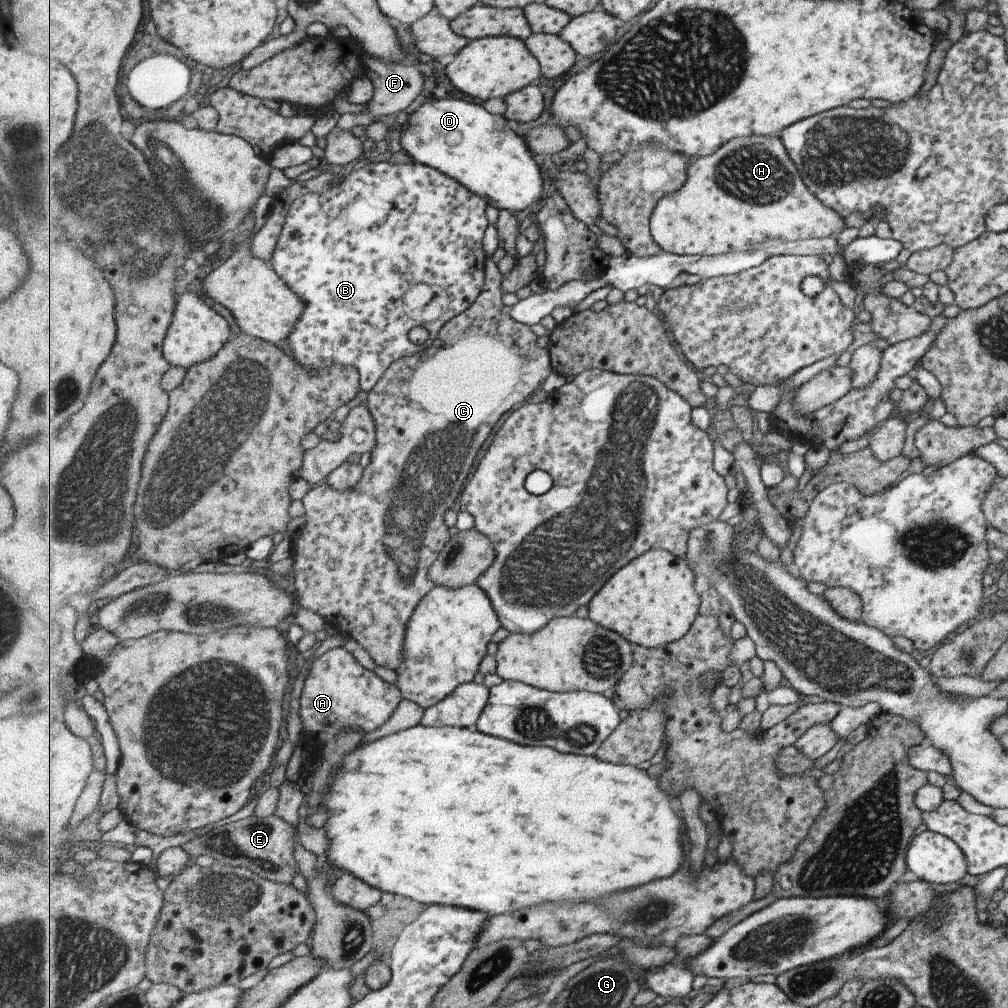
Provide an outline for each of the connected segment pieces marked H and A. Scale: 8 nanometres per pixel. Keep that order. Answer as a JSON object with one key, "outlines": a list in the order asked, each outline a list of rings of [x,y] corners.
{"outlines":[[[[777,136],[737,138],[713,156],[695,160],[687,184],[667,194],[650,220],[659,246],[676,255],[722,255],[780,241],[825,238],[845,226],[837,210],[823,206],[809,191]]],[[[343,648],[331,650],[317,656],[311,661],[307,669],[304,687],[300,697],[300,718],[302,722],[302,739],[308,752],[311,752],[311,760],[319,756],[319,750],[323,749],[327,742],[331,742],[335,736],[341,736],[341,732],[373,732],[381,728],[391,715],[397,710],[402,701],[402,692],[395,683],[389,684],[383,678],[378,678],[373,671],[367,670],[355,660],[355,656]]]]}

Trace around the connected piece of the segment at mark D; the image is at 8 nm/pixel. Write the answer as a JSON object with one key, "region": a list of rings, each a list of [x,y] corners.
{"region":[[[431,97],[409,115],[405,126],[399,131],[400,144],[413,161],[439,169],[443,174],[458,180],[471,192],[483,196],[489,205],[499,211],[505,209],[514,213],[517,210],[525,210],[543,194],[543,172],[524,137],[515,134],[507,121],[505,116],[487,112],[482,104],[461,98]]]}

